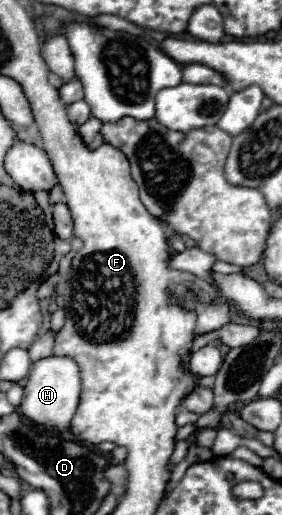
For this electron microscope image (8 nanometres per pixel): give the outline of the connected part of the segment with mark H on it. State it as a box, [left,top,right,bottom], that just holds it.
[19,356,81,432]

